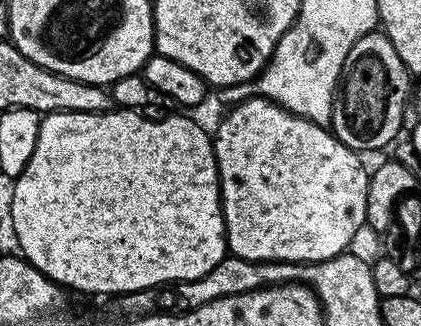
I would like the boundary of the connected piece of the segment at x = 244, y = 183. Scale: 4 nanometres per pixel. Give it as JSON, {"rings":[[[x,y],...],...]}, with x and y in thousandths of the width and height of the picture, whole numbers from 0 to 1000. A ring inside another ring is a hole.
{"rings":[[[610,288],[558,316],[539,344],[546,347],[520,374],[518,396],[506,396],[504,426],[508,482],[518,500],[518,561],[527,580],[527,666],[537,684],[537,755],[544,782],[568,785],[582,798],[653,798],[696,810],[770,804],[779,791],[810,785],[834,758],[831,745],[848,730],[850,709],[872,696],[869,647],[874,644],[879,528],[860,506],[862,482],[827,448],[817,448],[817,436],[808,436],[781,390],[696,356],[679,331],[667,331],[663,319],[648,319]]]}

